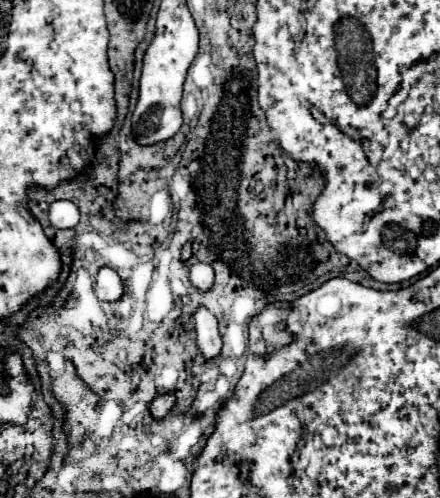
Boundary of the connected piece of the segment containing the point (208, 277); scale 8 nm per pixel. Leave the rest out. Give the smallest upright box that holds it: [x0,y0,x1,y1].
[190,263,214,290]

